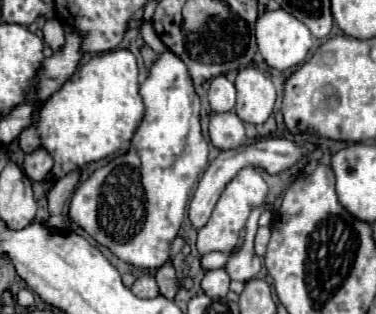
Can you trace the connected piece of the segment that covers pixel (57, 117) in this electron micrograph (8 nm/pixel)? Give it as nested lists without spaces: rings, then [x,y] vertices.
[[[121,48],[103,52],[85,62],[63,88],[41,106],[37,122],[21,132],[19,146],[25,154],[35,152],[35,148],[47,148],[55,164],[45,182],[59,180],[89,162],[107,158],[121,148],[127,150],[129,140],[143,118],[143,110],[135,56]]]

